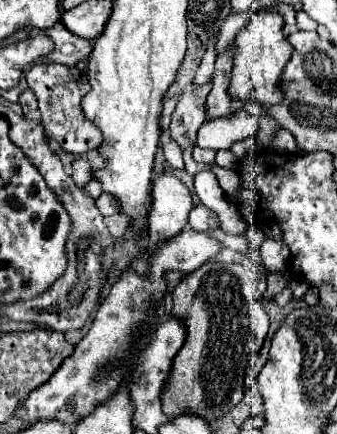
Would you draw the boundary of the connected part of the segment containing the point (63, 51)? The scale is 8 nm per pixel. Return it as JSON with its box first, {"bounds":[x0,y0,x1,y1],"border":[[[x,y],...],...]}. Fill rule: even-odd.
{"bounds":[45,21,91,67],"border":[[[61,21],[45,29],[45,33],[51,35],[55,43],[55,51],[47,55],[47,63],[61,63],[75,67],[79,61],[85,61],[91,55],[91,41],[73,35]]]}

